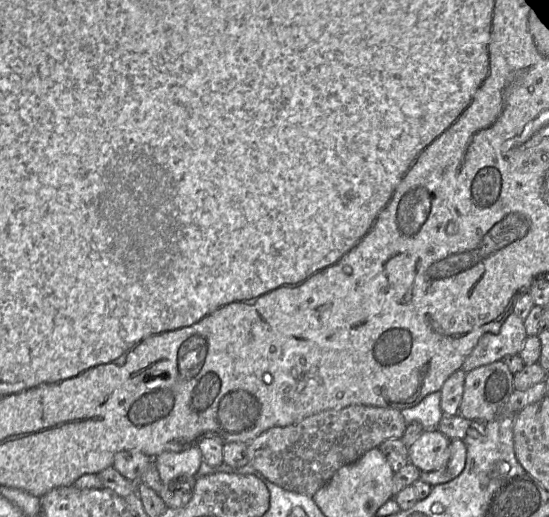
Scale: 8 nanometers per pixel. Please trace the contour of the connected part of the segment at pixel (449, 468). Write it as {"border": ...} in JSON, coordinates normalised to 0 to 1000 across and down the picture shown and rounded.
{"border":[[[843,851],[820,853],[818,884],[812,896],[798,909],[767,913],[765,926],[785,940],[814,934],[840,917],[851,886],[851,868]]]}

